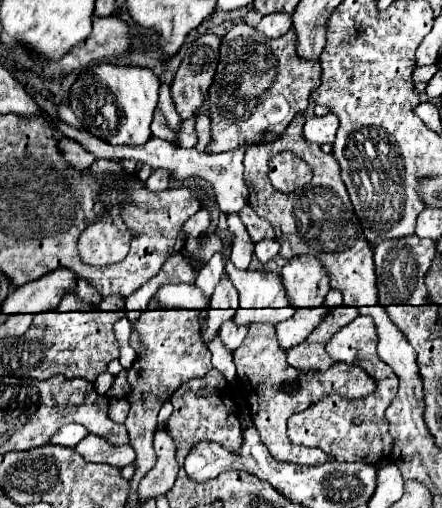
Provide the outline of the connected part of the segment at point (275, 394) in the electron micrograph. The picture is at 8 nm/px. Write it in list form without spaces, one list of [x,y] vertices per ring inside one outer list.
[[[270,323],[250,325],[246,339],[238,347],[238,351],[234,351],[234,363],[238,371],[238,381],[242,383],[246,399],[250,403],[252,421],[260,433],[262,443],[268,447],[270,455],[276,461],[290,461],[298,465],[320,465],[320,463],[334,461],[320,449],[292,445],[286,435],[288,417],[308,409],[312,403],[328,395],[340,395],[346,399],[362,399],[376,391],[376,381],[362,367],[356,367],[356,365],[334,363],[326,371],[298,371],[290,367],[286,363],[286,351],[278,345],[274,325]]]

